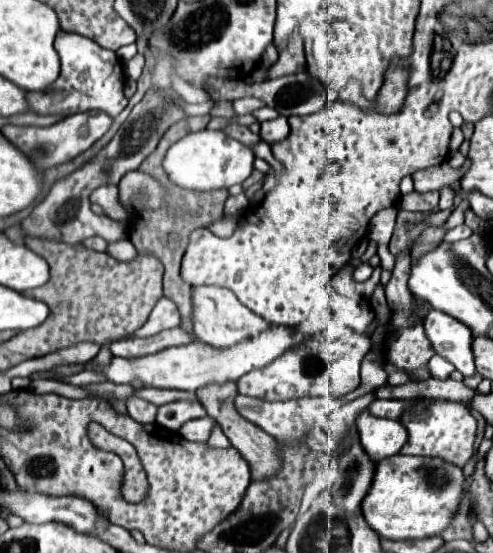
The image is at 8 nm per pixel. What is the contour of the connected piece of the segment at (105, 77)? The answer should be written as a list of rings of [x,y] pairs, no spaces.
[[[60,31],[56,35],[54,47],[62,61],[60,77],[46,91],[38,93],[26,91],[28,111],[34,111],[38,115],[58,115],[58,117],[68,117],[86,111],[102,111],[110,117],[116,117],[128,105],[128,99],[124,95],[124,83],[126,83],[124,65],[116,57],[116,53],[98,47],[84,35],[68,31]]]

